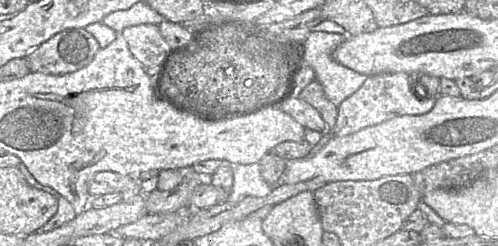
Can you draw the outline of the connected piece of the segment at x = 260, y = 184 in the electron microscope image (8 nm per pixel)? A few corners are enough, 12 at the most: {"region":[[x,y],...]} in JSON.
{"region":[[259,163],[232,164],[227,198],[266,197],[275,187],[262,178]]}

